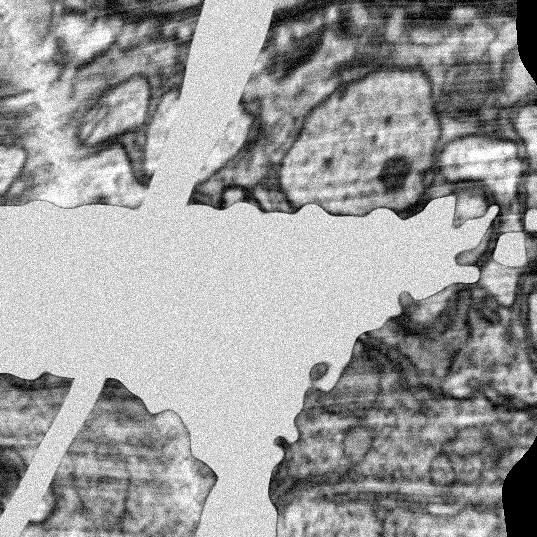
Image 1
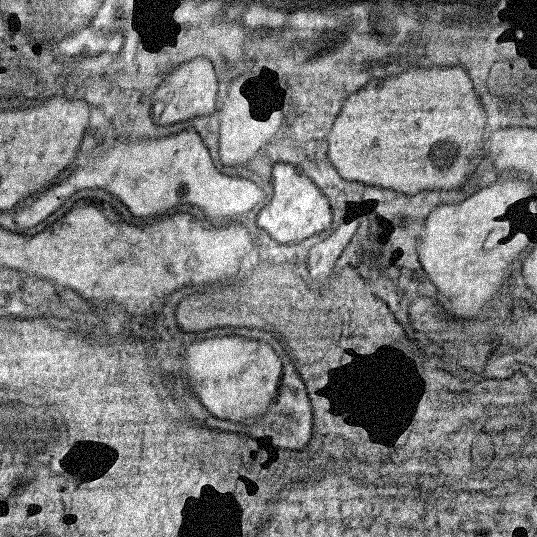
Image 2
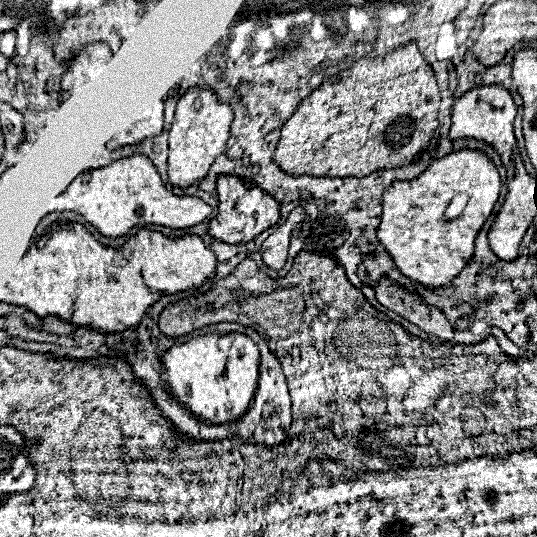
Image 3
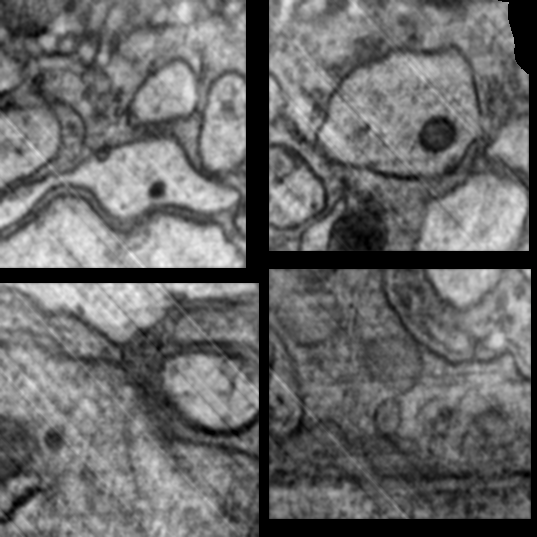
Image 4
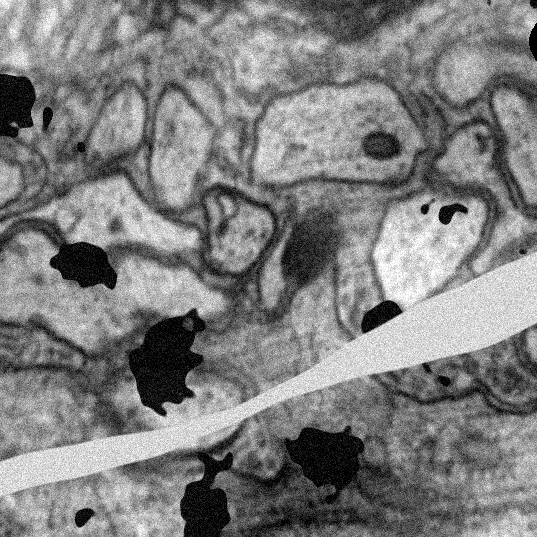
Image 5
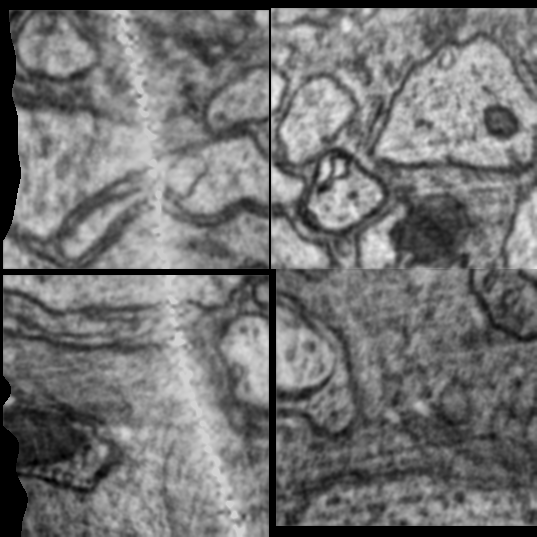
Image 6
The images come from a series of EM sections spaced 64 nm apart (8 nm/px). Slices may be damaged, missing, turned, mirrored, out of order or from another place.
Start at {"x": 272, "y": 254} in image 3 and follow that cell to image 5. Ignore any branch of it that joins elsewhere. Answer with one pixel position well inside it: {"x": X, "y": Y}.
{"x": 273, "y": 291}

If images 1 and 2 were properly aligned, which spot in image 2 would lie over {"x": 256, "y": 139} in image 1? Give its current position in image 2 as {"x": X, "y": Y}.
{"x": 292, "y": 117}

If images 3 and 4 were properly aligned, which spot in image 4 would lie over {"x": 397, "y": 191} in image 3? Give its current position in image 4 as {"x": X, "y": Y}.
{"x": 433, "y": 198}

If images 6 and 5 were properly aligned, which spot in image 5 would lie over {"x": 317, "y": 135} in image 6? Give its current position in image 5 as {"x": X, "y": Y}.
{"x": 190, "y": 172}

